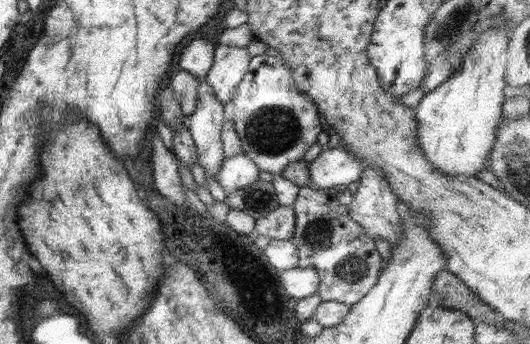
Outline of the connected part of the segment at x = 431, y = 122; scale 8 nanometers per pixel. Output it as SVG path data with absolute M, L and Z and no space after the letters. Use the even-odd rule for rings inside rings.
M494 24L486 30L449 80L437 89L424 94L417 107L418 147L434 170L443 174L475 176L488 166L488 156L496 139L496 130L502 123L503 89L507 86L505 71L510 28Z

